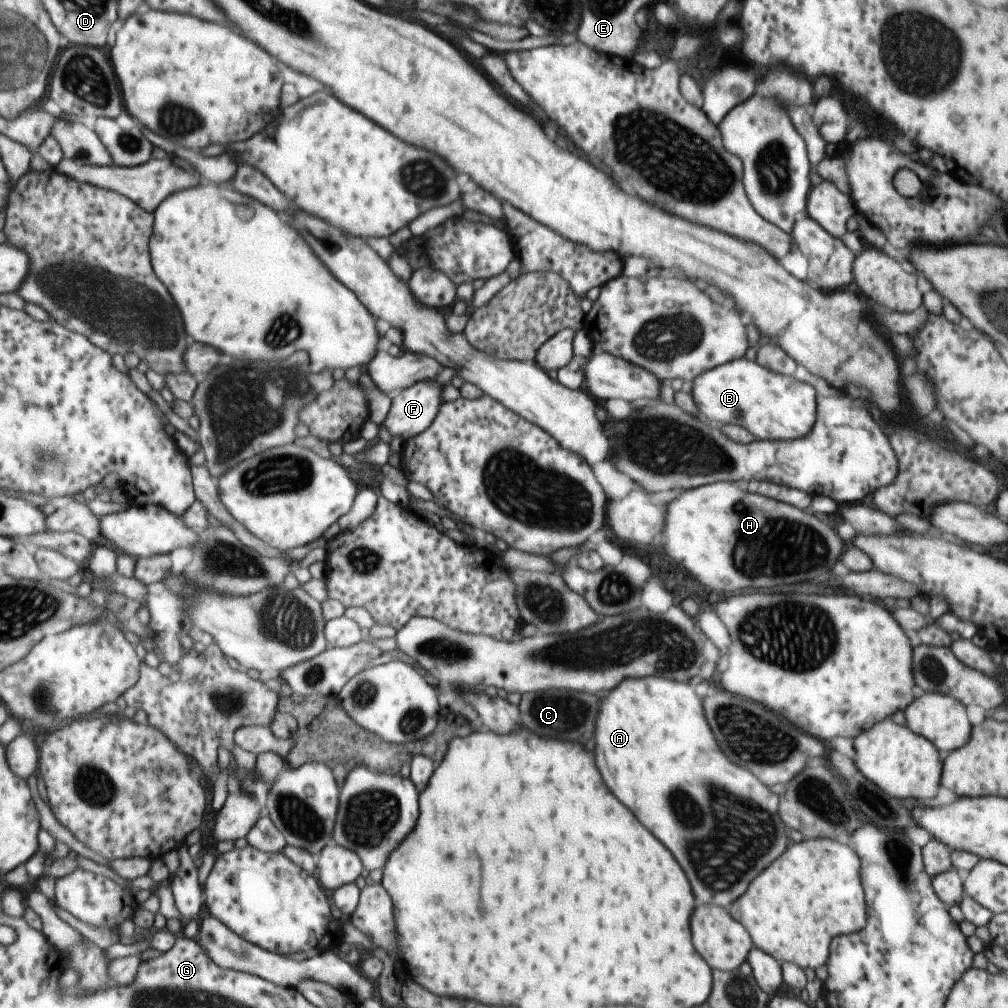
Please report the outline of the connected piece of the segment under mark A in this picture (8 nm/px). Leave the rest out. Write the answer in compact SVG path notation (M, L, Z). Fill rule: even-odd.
M655 676L623 680L605 696L605 700L601 700L595 722L597 752L593 752L593 756L597 756L597 768L601 768L605 784L609 784L609 790L617 800L629 804L635 818L673 854L691 884L697 905L713 904L727 908L746 892L747 882L785 850L785 826L775 812L777 795L755 780L753 774L731 764L723 756L705 722L701 700L697 702L695 692L687 688L687 684ZM701 858L707 858L707 862L701 864Z

